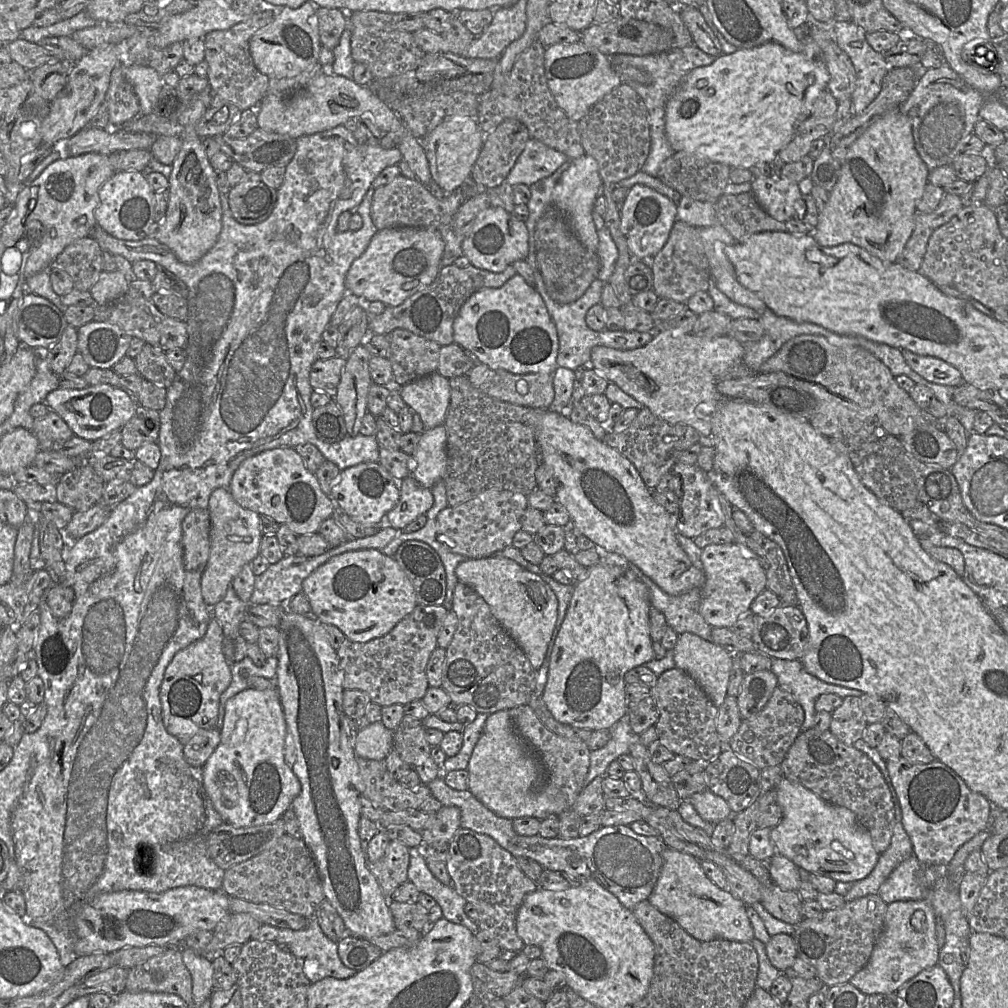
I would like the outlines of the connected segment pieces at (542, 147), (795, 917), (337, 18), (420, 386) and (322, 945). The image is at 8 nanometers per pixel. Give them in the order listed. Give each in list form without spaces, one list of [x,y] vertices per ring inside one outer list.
[[[529,138],[505,182],[511,186],[524,184],[530,187],[537,181],[551,176],[568,160],[570,159],[564,153],[535,138]]]
[[[773,881],[761,883],[761,904],[775,918],[796,926],[802,917],[803,900],[797,891],[783,890]]]
[[[317,7],[316,15],[321,44],[333,50],[348,28],[348,13],[336,8]]]
[[[436,371],[403,385],[399,394],[420,416],[425,430],[444,424],[450,403],[449,379]]]
[[[315,915],[308,918],[304,929],[281,928],[275,942],[286,944],[293,955],[304,959],[303,971],[311,984],[325,977],[346,979],[356,973],[343,964],[338,955],[338,943],[323,933]]]

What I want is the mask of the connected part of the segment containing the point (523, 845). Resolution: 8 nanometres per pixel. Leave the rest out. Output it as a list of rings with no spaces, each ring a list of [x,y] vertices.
[[[439,776],[427,784],[432,796],[443,806],[456,806],[461,811],[460,826],[493,838],[515,858],[527,857],[538,862],[543,869],[561,871],[576,879],[594,879],[617,897],[629,910],[647,900],[658,880],[662,868],[662,852],[668,846],[659,836],[643,836],[627,825],[601,827],[585,837],[572,839],[544,838],[518,835],[512,825],[513,819],[497,816],[486,808],[469,790],[450,788]]]

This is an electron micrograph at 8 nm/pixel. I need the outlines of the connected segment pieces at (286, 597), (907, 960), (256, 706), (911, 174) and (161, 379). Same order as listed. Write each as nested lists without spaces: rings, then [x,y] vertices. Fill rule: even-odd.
[[[331,548],[318,556],[302,556],[299,554],[284,556],[279,562],[269,564],[267,570],[255,578],[255,585],[248,604],[286,605],[296,594],[302,591],[302,583],[316,568],[337,555],[337,548]]]
[[[929,898],[923,900],[896,901],[888,904],[885,914],[884,930],[879,937],[867,964],[849,981],[865,995],[896,993],[907,981],[924,969],[933,967],[938,962],[940,949],[936,941],[936,915]],[[916,910],[922,910],[926,918],[926,929],[918,931],[911,925],[911,916]]]
[[[247,688],[227,700],[220,743],[202,767],[204,791],[225,823],[235,827],[265,825],[290,809],[301,784],[285,760],[286,736],[276,688]]]
[[[898,111],[874,122],[849,148],[841,174],[820,213],[814,239],[823,247],[852,243],[883,262],[895,263],[914,230],[914,216],[928,183],[929,170],[919,156],[910,119]]]
[[[146,344],[134,360],[138,374],[161,387],[169,388],[176,377],[177,372],[160,348]]]

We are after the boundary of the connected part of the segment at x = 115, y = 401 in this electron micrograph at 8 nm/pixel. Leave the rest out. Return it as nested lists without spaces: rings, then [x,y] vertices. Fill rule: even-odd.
[[[109,384],[88,386],[84,389],[58,388],[46,396],[45,403],[68,424],[74,436],[91,442],[121,430],[134,416],[139,405],[122,387]]]

